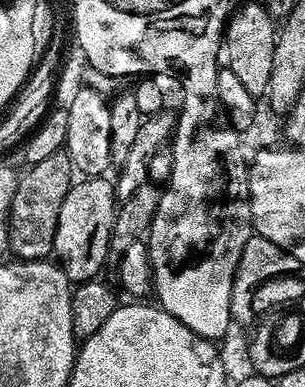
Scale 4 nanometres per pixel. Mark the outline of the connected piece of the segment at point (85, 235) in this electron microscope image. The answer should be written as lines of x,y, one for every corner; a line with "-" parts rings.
106,177
79,178
71,186
68,197
64,197
64,205
60,205
60,221
56,225
52,255
60,264
62,272
70,278
71,284
86,283
103,274
102,266
108,263
110,253
115,210
114,184

